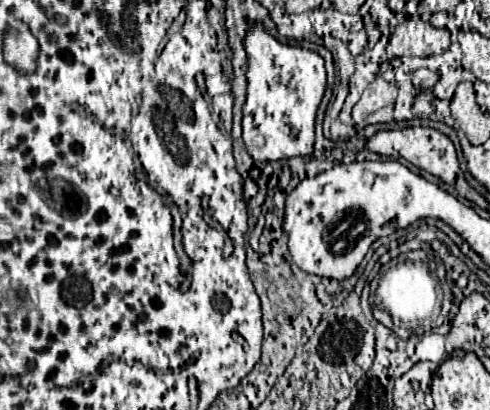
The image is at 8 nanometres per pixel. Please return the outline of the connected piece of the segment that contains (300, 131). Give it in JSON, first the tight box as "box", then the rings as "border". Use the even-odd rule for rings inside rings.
{"box":[242,20,326,160],"border":[[[258,20],[248,22],[242,40],[244,40],[244,50],[248,54],[248,68],[246,68],[248,88],[246,88],[244,120],[242,120],[242,136],[248,154],[254,160],[280,160],[280,158],[311,155],[314,151],[316,110],[320,106],[326,88],[324,60],[312,50],[304,52],[300,46],[278,42]]]}

